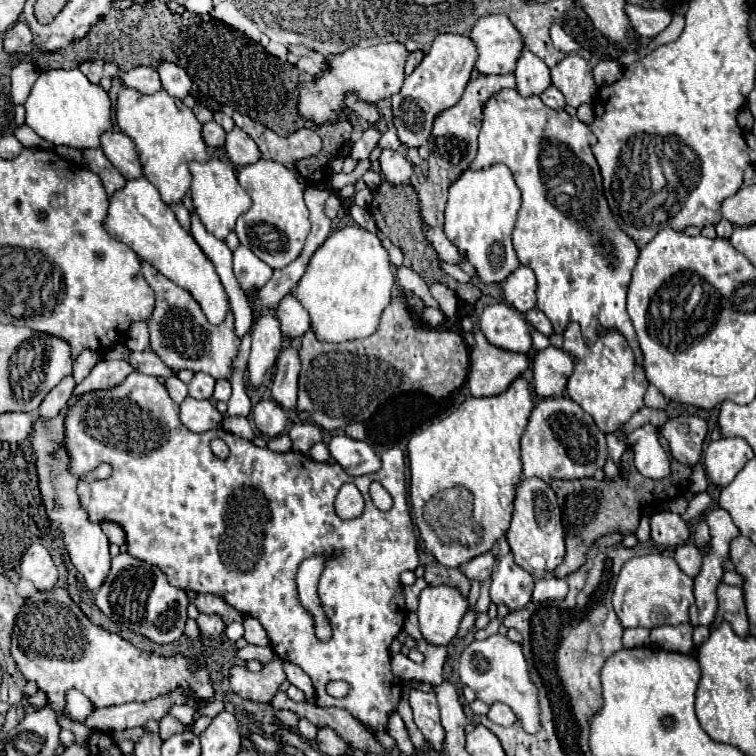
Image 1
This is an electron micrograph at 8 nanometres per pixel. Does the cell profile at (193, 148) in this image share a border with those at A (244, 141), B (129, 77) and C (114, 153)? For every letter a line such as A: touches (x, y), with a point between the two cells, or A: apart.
A: apart
B: touches (141, 91)
C: touches (136, 151)

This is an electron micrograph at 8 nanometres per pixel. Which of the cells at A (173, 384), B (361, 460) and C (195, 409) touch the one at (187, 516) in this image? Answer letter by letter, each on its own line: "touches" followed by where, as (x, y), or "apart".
A: touches (170, 395)
B: touches (359, 475)
C: touches (190, 429)

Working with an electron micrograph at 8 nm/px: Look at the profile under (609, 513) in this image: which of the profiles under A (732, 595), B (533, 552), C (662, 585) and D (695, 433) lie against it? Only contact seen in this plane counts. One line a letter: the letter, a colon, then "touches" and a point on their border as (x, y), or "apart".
A: apart
B: touches (562, 527)
C: apart
D: touches (684, 464)

